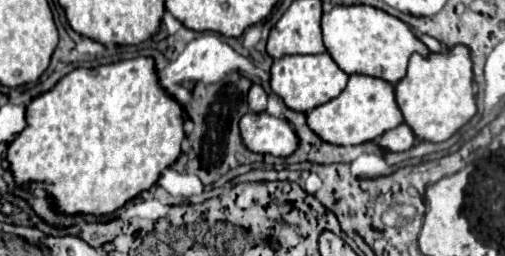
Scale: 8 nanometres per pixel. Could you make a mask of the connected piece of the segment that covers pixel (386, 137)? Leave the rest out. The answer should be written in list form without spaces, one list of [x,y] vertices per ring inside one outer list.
[[[402,123],[398,125],[396,129],[390,129],[386,131],[380,139],[378,139],[378,147],[382,151],[390,151],[390,153],[400,153],[400,151],[408,151],[412,145],[414,145],[414,133],[412,129]]]

